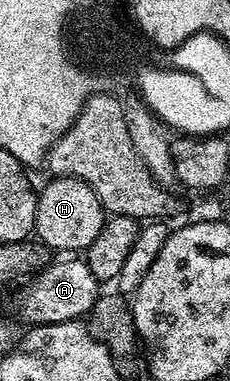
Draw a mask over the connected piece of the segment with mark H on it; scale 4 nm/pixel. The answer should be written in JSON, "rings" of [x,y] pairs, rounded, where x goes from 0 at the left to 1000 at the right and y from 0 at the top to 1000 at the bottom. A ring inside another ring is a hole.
{"rings":[[[213,465],[191,491],[170,491],[157,512],[157,588],[148,614],[226,661],[365,661],[443,609],[461,580],[452,538],[374,483],[335,467]]]}

